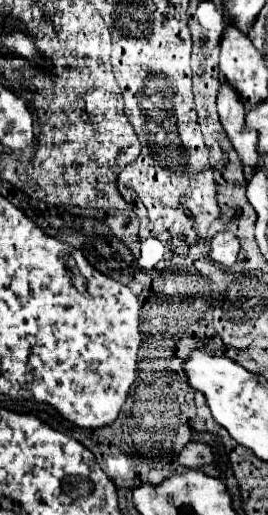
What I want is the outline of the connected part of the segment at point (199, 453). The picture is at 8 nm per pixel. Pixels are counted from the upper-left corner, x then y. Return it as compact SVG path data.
M189 441L179 455L179 463L187 469L199 469L213 461L215 461L213 447L207 443L199 443L199 441Z

